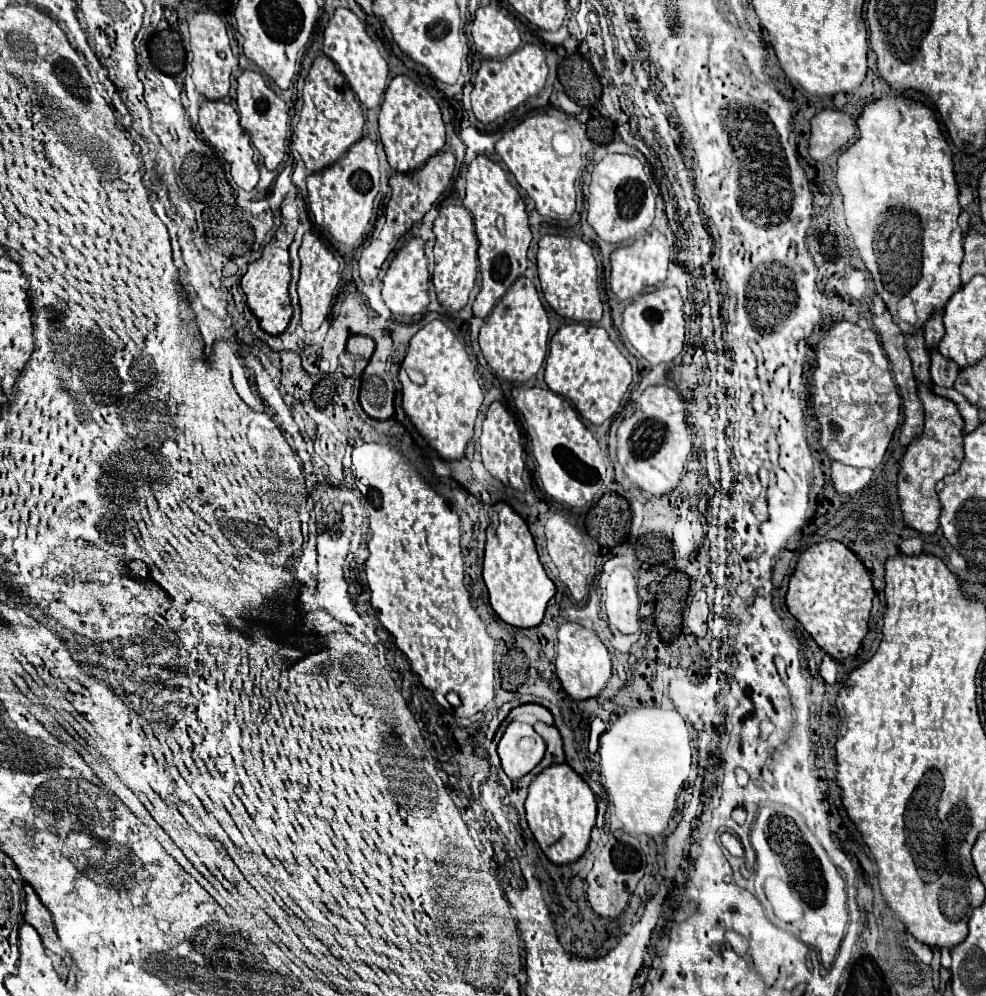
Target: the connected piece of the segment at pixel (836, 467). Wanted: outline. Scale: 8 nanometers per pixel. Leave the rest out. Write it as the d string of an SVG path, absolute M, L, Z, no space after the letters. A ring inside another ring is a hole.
M832 461L832 485L840 495L854 495L868 485L872 469L856 469L844 463Z

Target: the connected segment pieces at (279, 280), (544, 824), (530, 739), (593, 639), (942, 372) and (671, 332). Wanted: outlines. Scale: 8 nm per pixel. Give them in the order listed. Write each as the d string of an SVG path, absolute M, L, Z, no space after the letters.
M282 225L278 227L272 241L264 247L260 261L254 261L248 265L244 277L242 277L242 291L246 293L246 301L250 311L256 315L260 327L270 335L280 335L292 317L292 305L288 295L288 283L290 283L290 257L288 247L294 239L294 227Z
M550 765L530 783L526 819L540 849L552 863L572 863L580 859L588 847L590 831L596 823L596 797L570 765Z
M512 721L498 743L502 769L512 781L528 775L542 761L544 751L544 739L532 729L532 725L522 721Z
M562 623L558 629L556 643L556 675L564 687L564 691L574 701L586 701L596 697L610 679L610 657L606 645L598 639L598 635L578 623Z
M938 349L930 351L930 359L932 359L932 367L930 367L932 383L940 387L952 387L960 367L952 359L946 359Z
M662 287L638 297L634 303L626 307L622 327L632 347L652 365L674 361L684 347L684 335L686 335L686 321L684 321L682 299L678 289Z

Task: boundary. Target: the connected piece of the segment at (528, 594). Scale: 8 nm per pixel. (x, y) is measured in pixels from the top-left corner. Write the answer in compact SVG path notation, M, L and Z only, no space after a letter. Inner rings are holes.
M496 503L490 511L496 513L496 519L492 519L486 529L484 553L484 583L490 593L490 605L496 611L496 615L508 625L522 629L538 627L544 619L548 601L556 595L554 583L548 579L538 559L536 545L526 521L506 503Z

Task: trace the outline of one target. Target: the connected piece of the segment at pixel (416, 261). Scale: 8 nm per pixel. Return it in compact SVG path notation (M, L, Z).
M412 237L392 259L388 273L384 277L382 297L386 307L400 317L414 317L422 313L428 305L428 259L424 255L424 241L420 237Z

